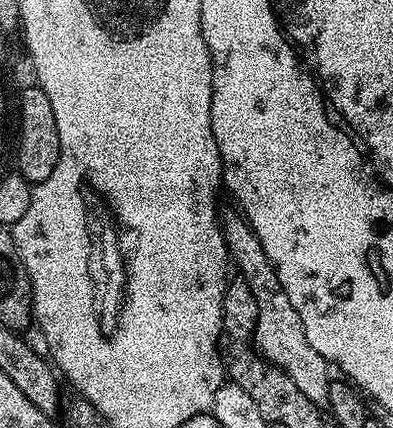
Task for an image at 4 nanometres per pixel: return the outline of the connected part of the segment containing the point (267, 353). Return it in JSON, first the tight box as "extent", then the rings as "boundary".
{"extent":[220,209,331,409],"boundary":[[[232,209],[220,216],[221,232],[225,238],[225,248],[229,251],[232,266],[241,270],[240,278],[251,289],[257,306],[257,324],[253,330],[252,346],[258,356],[265,359],[270,368],[281,371],[302,391],[303,397],[322,409],[329,406],[329,384],[331,382],[331,364],[315,349],[311,349],[311,341],[307,341],[307,333],[303,333],[303,321],[299,321],[299,313],[295,313],[295,305],[291,305],[287,293],[283,293],[283,285],[279,285],[279,277],[263,249],[259,245],[259,237],[251,229],[240,210]]]}

